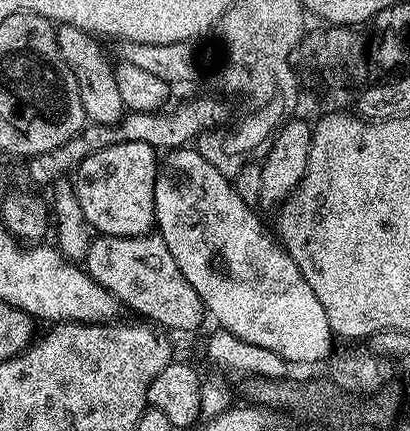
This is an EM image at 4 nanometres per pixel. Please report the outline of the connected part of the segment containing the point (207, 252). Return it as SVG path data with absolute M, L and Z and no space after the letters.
M194 148L170 150L157 168L155 213L156 230L167 249L171 249L175 265L179 265L183 277L187 277L191 289L199 293L206 312L220 330L257 345L259 349L269 349L289 365L317 363L334 354L335 336L331 325L327 325L327 313L323 313L319 297L315 297L311 285L307 285L285 248L270 232L270 236L265 232L256 215L258 212L239 197L226 172L215 169Z

